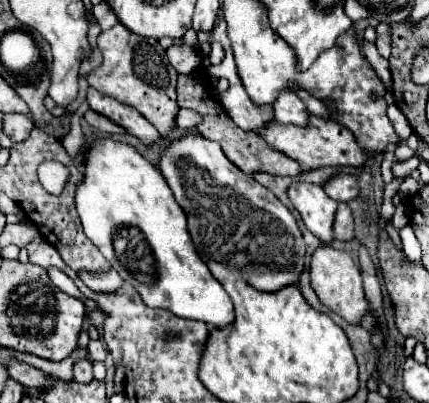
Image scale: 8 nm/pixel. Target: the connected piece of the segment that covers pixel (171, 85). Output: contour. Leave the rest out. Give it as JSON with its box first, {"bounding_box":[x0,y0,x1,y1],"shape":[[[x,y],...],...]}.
{"bounding_box":[87,23,179,135],"shape":[[[117,23],[109,31],[99,33],[97,47],[103,53],[103,65],[87,75],[89,85],[121,103],[133,105],[139,109],[139,113],[143,113],[143,117],[147,117],[147,121],[157,127],[161,135],[167,135],[173,129],[173,117],[179,109],[175,95],[177,71],[171,69],[173,65],[167,61],[165,51],[157,39],[135,35],[125,25]]]}

